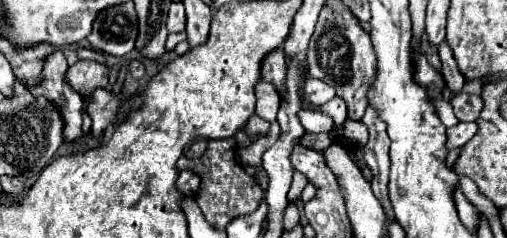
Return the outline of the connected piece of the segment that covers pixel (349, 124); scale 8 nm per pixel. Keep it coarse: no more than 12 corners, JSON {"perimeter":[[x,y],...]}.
{"perimeter":[[345,121],[345,137],[363,147],[367,127],[359,121]]}

